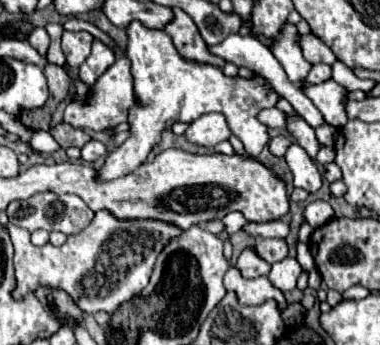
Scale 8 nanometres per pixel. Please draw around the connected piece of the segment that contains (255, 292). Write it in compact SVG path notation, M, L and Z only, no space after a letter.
M229 268L225 274L225 288L229 292L235 292L239 302L247 304L247 306L263 304L269 298L279 300L281 308L287 306L283 292L279 288L275 288L267 276L257 276L253 280L247 280L241 276L241 272L237 268Z

